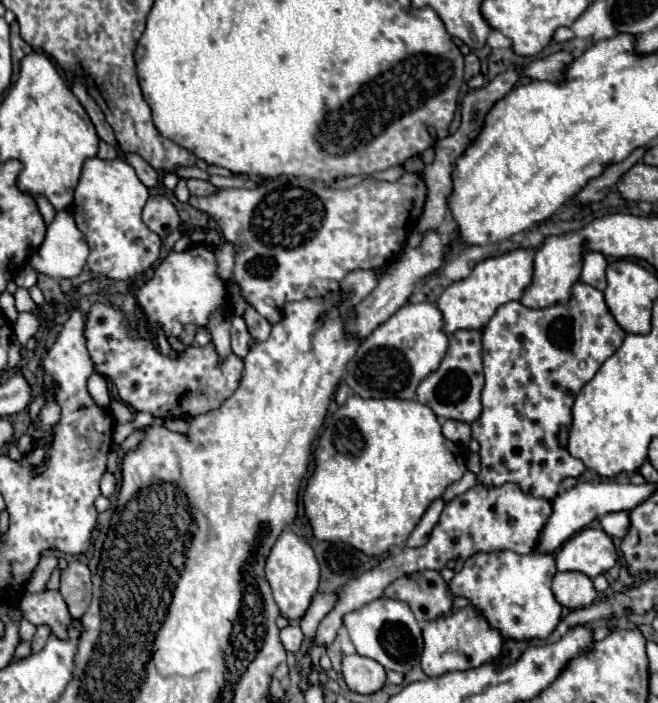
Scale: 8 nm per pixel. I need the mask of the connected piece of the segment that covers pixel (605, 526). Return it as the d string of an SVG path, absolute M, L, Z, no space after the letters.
M612 512L600 518L600 526L608 536L618 536L624 538L628 532L628 514L626 512Z

